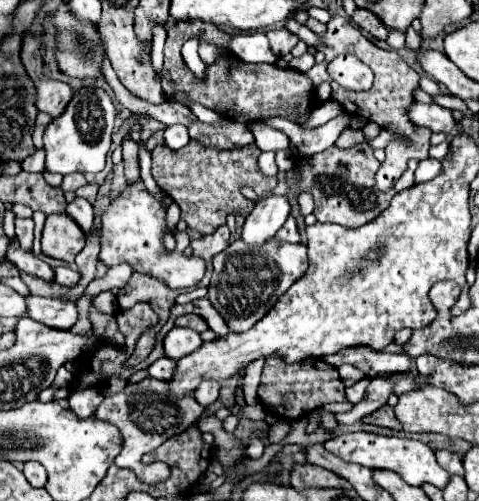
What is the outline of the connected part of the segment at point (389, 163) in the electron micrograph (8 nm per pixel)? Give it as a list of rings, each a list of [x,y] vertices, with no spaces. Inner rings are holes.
[[[287,18],[285,20],[285,30],[289,30],[291,34],[295,34],[299,40],[303,40],[305,44],[311,44],[315,46],[317,50],[321,50],[325,54],[325,62],[321,64],[315,64],[309,72],[307,72],[307,78],[313,82],[313,86],[317,88],[321,82],[329,82],[329,74],[327,74],[327,64],[339,56],[339,54],[353,54],[357,56],[361,62],[365,62],[373,74],[375,74],[375,82],[371,86],[371,90],[365,90],[365,92],[347,92],[347,90],[341,90],[339,88],[339,98],[337,98],[337,84],[331,82],[331,100],[337,100],[339,106],[351,114],[351,116],[359,116],[359,118],[365,118],[367,122],[375,122],[379,124],[381,128],[387,128],[387,130],[393,130],[397,134],[405,134],[411,138],[411,144],[409,146],[403,146],[403,144],[389,144],[385,148],[386,158],[379,168],[379,172],[375,174],[375,186],[377,190],[381,192],[387,192],[393,188],[393,184],[401,178],[401,174],[407,170],[407,162],[411,158],[415,160],[425,160],[429,158],[429,136],[431,136],[431,130],[429,128],[421,128],[421,126],[415,126],[411,120],[409,120],[409,108],[413,106],[415,98],[415,90],[419,88],[419,74],[407,66],[405,60],[401,60],[397,56],[395,50],[383,50],[379,46],[375,46],[369,38],[363,36],[363,32],[353,26],[351,22],[347,22],[345,18],[333,18],[329,24],[327,24],[327,32],[323,36],[317,36],[313,30],[309,30],[305,24],[299,24],[297,20],[293,18]]]

